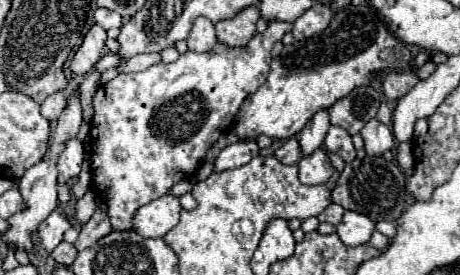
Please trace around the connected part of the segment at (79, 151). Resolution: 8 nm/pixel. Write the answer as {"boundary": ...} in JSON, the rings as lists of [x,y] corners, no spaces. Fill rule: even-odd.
{"boundary":[[[78,136],[74,138],[68,138],[64,142],[64,150],[58,158],[58,194],[60,194],[60,202],[66,204],[70,200],[70,194],[68,194],[68,188],[66,188],[66,180],[78,176],[80,172],[80,164],[84,160],[84,146],[82,146],[82,140]]]}

